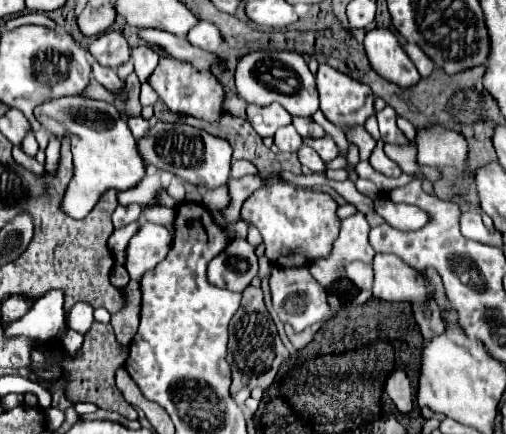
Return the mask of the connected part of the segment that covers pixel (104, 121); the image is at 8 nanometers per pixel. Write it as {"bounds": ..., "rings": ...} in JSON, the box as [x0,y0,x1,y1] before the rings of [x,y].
{"bounds":[35,96,145,219],"rings":[[[89,96],[53,98],[35,108],[35,118],[51,136],[57,136],[59,140],[71,138],[75,176],[73,176],[73,180],[65,192],[65,200],[63,200],[63,212],[69,214],[71,218],[85,219],[105,190],[109,190],[109,188],[127,190],[143,178],[145,164],[137,152],[137,142],[135,142],[131,130],[127,128],[125,118],[113,104],[93,100]]]}

